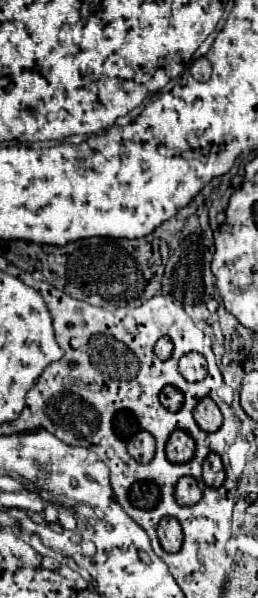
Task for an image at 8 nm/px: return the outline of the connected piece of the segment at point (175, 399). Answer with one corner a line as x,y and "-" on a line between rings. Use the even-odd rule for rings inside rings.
167,385
163,391
161,391
161,403
165,409
169,411
179,411
183,407
183,393
177,389
177,387
171,387

